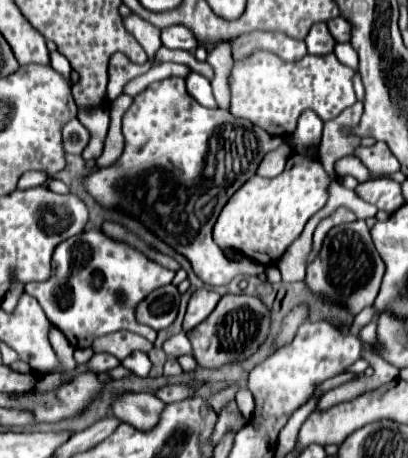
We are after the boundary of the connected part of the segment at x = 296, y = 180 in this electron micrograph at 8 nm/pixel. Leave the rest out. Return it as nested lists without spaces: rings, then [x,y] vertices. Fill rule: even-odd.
[[[291,155],[281,175],[275,179],[253,175],[239,187],[237,195],[231,195],[213,227],[213,239],[221,249],[239,251],[257,263],[275,263],[301,235],[305,223],[325,207],[327,187],[329,177],[319,161]]]

